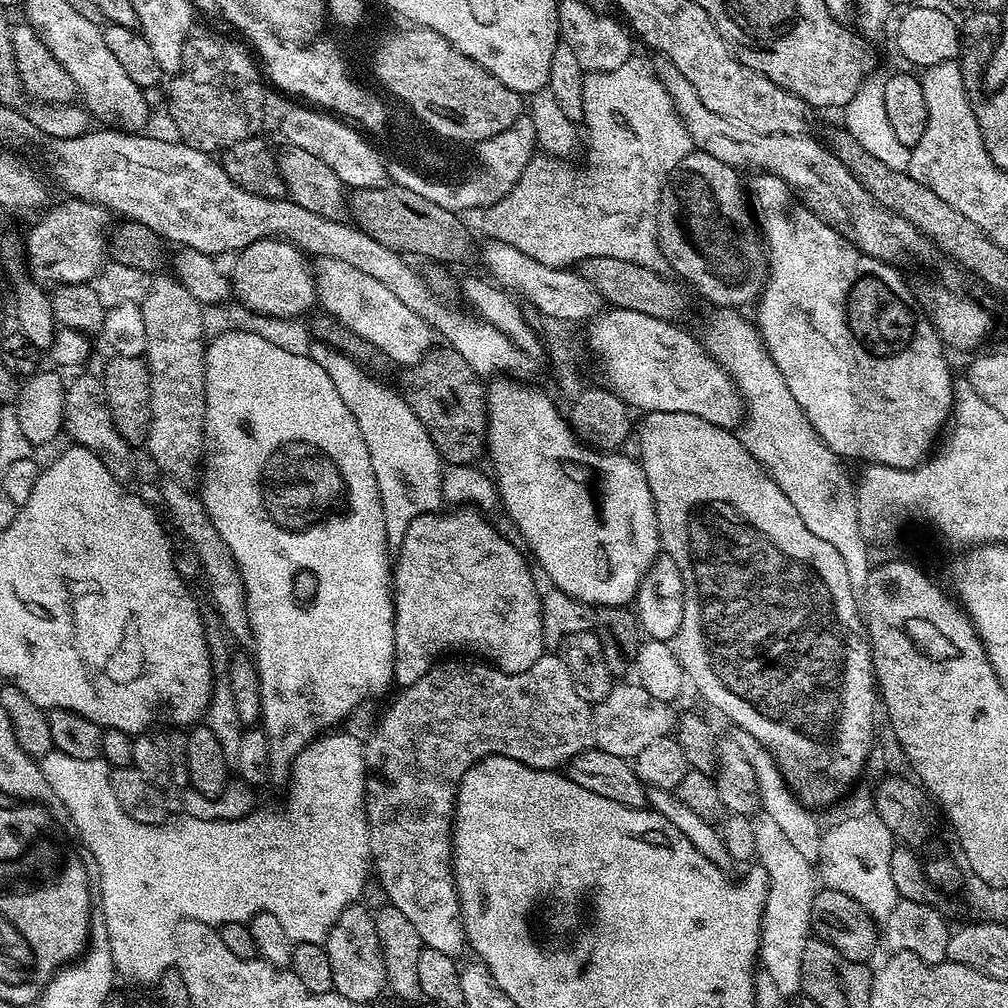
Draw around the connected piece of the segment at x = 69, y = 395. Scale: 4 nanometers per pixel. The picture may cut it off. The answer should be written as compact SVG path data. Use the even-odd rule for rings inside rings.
M99 375L80 376L76 381L67 385L64 394L64 427L67 435L72 435L77 445L88 448L114 474L114 478L121 482L136 472L136 460L132 457L133 445L130 445L118 434L118 426L114 426L114 418L110 418L110 406L106 402L104 381Z

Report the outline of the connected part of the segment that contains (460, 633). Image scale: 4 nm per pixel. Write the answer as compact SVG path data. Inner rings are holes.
M456 506L448 511L452 512L444 513L444 510L427 512L418 518L414 518L414 522L410 522L410 526L406 526L406 538L402 538L400 547L394 556L394 567L392 570L394 674L392 675L392 680L395 683L400 683L399 687L401 689L414 686L414 682L418 682L418 678L425 676L432 669L433 664L437 663L441 658L447 657L449 654L460 654L456 652L473 652L476 655L473 657L491 664L493 668L500 668L510 674L518 674L522 670L530 670L530 666L534 666L534 662L538 662L538 658L542 658L546 654L544 639L542 638L542 610L540 609L542 592L535 588L534 578L532 577L533 569L530 567L525 553L523 551L520 553L488 521L489 517L481 512L480 509L471 506Z

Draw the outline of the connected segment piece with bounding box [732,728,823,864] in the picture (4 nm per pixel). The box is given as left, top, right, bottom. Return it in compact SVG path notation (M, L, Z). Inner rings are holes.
M741 728L733 731L732 738L738 743L742 749L742 754L750 761L755 776L758 778L758 786L760 790L761 809L766 812L778 826L782 827L786 838L789 839L793 847L801 852L807 861L817 863L820 854L820 844L822 838L822 826L819 826L811 809L808 809L795 795L791 788L784 780L784 776L777 767L775 760L771 759L768 749L764 748L760 742L752 734L747 734Z

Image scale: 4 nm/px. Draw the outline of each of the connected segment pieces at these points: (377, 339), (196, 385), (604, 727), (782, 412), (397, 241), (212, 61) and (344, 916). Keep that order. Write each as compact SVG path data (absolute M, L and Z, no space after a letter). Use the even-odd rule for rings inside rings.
M322 256L315 261L314 275L319 307L324 307L321 309L331 316L336 323L341 324L343 328L350 329L358 338L362 338L365 345L372 347L373 344L374 347L380 348L381 354L389 356L394 363L400 364L399 366L416 364L433 347L434 333L427 322L418 318L418 314L414 314L414 310L409 310L394 295L394 290L386 290L386 286L382 286L382 282L377 282L375 278L370 278L370 274L362 274L362 270L349 266L348 263L342 262L339 258Z
M156 274L152 276L152 285L146 298L140 304L142 318L146 322L146 350L144 359L150 370L150 410L152 421L148 431L146 449L152 460L165 473L165 477L176 480L180 484L191 485L192 479L202 472L204 458L204 415L206 414L206 386L204 385L204 336L205 309L177 282L175 275Z
M628 682L613 686L610 694L606 694L606 698L602 698L602 702L592 708L592 725L596 735L595 747L606 754L634 758L642 754L646 746L658 742L658 738L673 735L678 712L675 712L671 703L651 697L640 683L624 683Z
M721 308L713 311L708 325L704 328L702 343L704 349L728 369L728 376L736 384L744 400L745 414L738 429L742 446L760 465L768 469L772 480L790 498L794 510L806 522L806 527L817 538L830 542L850 574L850 586L854 594L863 597L866 590L866 578L870 574L868 564L869 541L864 539L858 522L858 506L853 477L848 477L845 461L822 442L814 426L802 414L802 406L794 402L782 370L774 366L768 347L760 337L760 329L751 319L748 320L739 311Z
M395 182L382 188L355 189L350 196L350 216L356 227L370 234L374 242L382 242L382 246L401 254L417 252L420 256L429 256L430 259L441 260L444 264L460 264L472 256L472 236L457 213L442 210L438 202L426 202L422 194L414 194L414 190L406 190Z
M199 32L188 37L180 71L167 81L168 112L176 127L175 135L183 143L194 150L220 154L234 142L261 131L266 80L253 53L243 43L235 44L227 35Z
M357 902L342 910L326 941L330 970L334 974L334 991L342 994L342 998L350 998L350 1002L358 1006L364 1006L386 992L386 962L378 942L376 918L362 905Z

